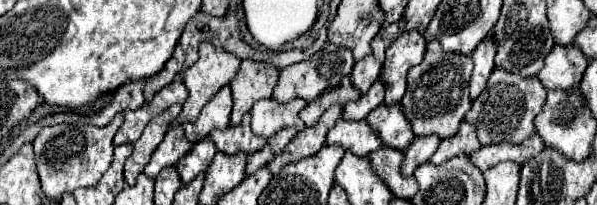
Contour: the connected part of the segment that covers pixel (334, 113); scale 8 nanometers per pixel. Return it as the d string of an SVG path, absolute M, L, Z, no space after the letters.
M335 104L335 106L331 106L331 108L319 118L319 122L317 122L315 126L301 130L301 132L285 146L285 150L269 162L271 172L277 174L285 164L297 162L297 160L307 158L307 156L313 156L313 154L325 144L325 136L327 136L327 132L335 126L335 122L341 118L341 112L343 112L343 106Z

